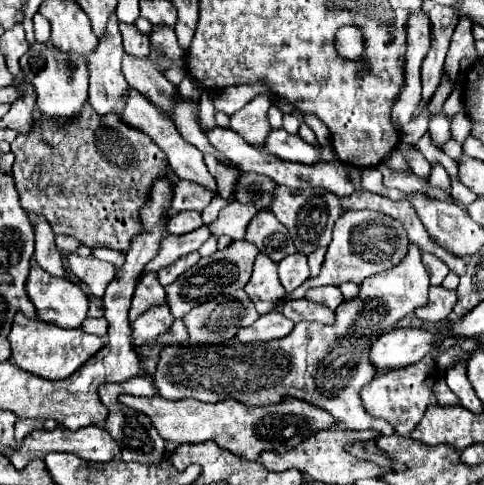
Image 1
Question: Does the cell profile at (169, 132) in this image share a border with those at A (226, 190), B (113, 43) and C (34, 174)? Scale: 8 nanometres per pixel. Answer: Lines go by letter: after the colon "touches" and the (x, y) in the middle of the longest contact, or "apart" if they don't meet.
A: touches (211, 173)
B: touches (124, 101)
C: touches (152, 140)

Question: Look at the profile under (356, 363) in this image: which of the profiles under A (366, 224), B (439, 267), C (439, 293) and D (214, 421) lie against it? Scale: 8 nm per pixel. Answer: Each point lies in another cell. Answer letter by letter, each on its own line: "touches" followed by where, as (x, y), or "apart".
A: touches (389, 268)
B: touches (425, 268)
C: touches (426, 303)
D: touches (253, 405)

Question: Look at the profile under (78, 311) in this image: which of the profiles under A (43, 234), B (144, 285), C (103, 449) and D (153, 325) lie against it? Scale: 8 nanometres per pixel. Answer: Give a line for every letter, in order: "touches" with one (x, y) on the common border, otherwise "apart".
A: touches (47, 271)
B: apart
C: apart
D: apart

